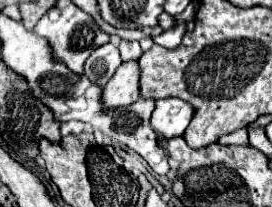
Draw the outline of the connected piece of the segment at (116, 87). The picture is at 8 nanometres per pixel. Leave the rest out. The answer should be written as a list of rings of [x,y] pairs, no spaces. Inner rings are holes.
[[[135,61],[123,63],[115,71],[111,81],[103,87],[103,93],[101,93],[103,109],[113,111],[113,109],[121,109],[137,101],[139,99],[137,81],[139,81],[139,63]]]

